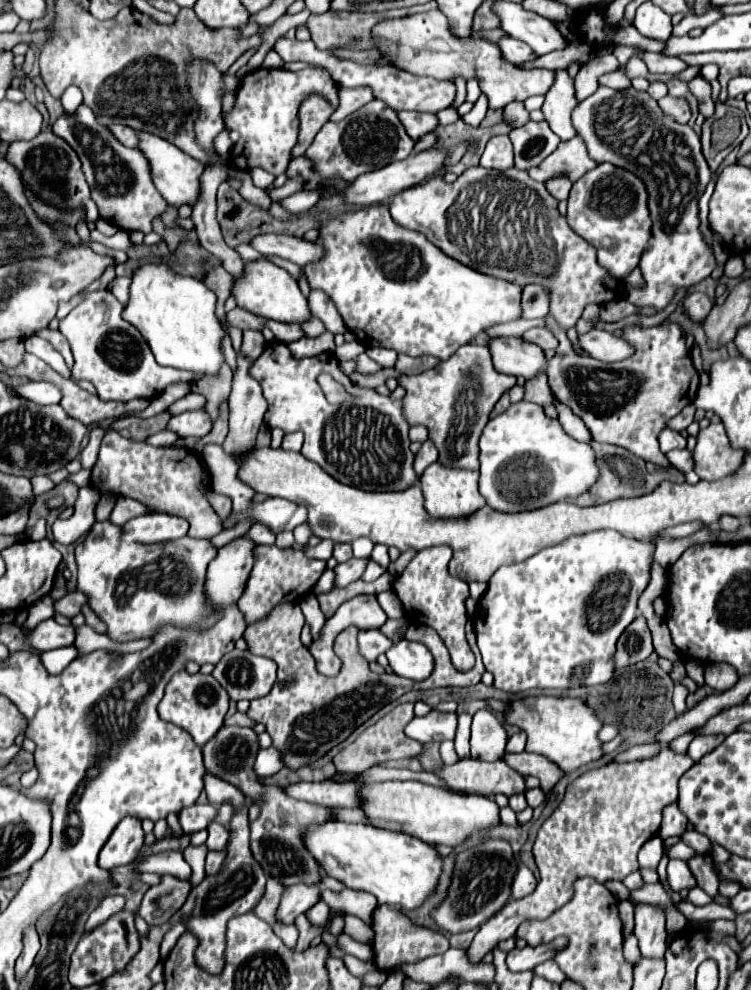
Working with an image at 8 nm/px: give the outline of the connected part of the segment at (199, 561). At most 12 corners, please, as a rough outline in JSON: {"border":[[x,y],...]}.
{"border":[[95,522],[77,590],[113,640],[209,626],[217,548],[183,536],[121,542]]}

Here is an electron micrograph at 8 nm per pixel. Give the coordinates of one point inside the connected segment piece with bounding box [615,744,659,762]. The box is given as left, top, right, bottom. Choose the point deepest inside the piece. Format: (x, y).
(638, 752)

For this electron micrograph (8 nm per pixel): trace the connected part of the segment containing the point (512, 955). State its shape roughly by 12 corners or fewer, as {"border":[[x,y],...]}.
{"border":[[525,946],[507,954],[511,972],[533,970],[537,964],[553,958],[557,946]]}

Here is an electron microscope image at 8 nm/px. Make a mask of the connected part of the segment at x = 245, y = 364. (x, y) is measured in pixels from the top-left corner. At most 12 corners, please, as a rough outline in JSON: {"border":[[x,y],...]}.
{"border":[[237,352],[223,448],[241,456],[255,446],[267,412],[253,362]]}

